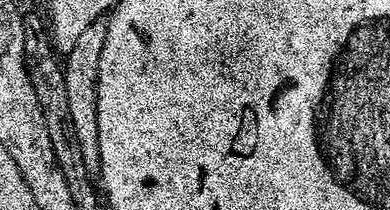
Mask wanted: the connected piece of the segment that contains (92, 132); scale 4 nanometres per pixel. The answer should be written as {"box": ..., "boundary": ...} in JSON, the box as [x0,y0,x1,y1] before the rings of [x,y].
{"box":[63,19,107,178],"boundary":[[[105,19],[92,22],[85,31],[79,35],[74,47],[63,59],[64,81],[67,91],[68,113],[74,125],[75,135],[81,149],[82,159],[86,172],[92,178],[100,174],[100,144],[99,127],[96,126],[96,98],[98,97],[98,76],[100,53],[107,38]]]}

